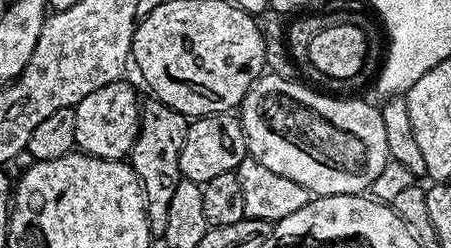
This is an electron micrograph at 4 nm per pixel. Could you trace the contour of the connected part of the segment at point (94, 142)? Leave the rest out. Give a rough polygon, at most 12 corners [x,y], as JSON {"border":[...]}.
{"border":[[120,78],[75,105],[75,148],[130,157],[141,96]]}

